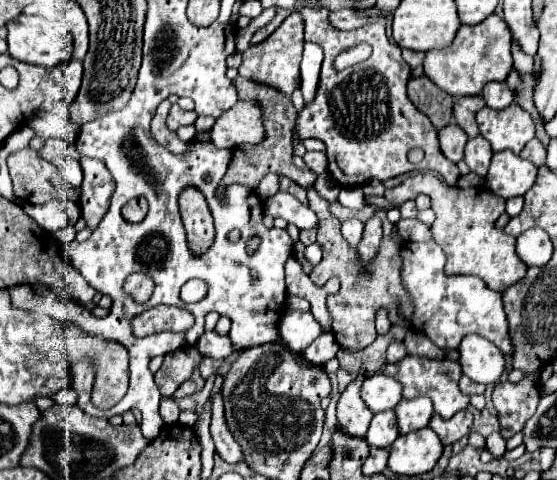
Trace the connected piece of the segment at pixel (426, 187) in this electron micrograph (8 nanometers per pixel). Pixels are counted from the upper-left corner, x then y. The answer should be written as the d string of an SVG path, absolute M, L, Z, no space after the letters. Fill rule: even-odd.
M416 170L410 172L406 180L398 186L384 192L384 198L392 205L400 205L407 200L414 200L418 194L426 194L432 200L432 210L436 220L432 222L432 238L446 252L446 276L452 274L472 274L486 282L488 288L502 292L508 286L516 284L526 274L526 264L516 254L516 238L508 236L504 230L496 230L496 220L504 212L506 200L494 196L484 186L480 188L458 188L448 186L440 180L438 172Z

